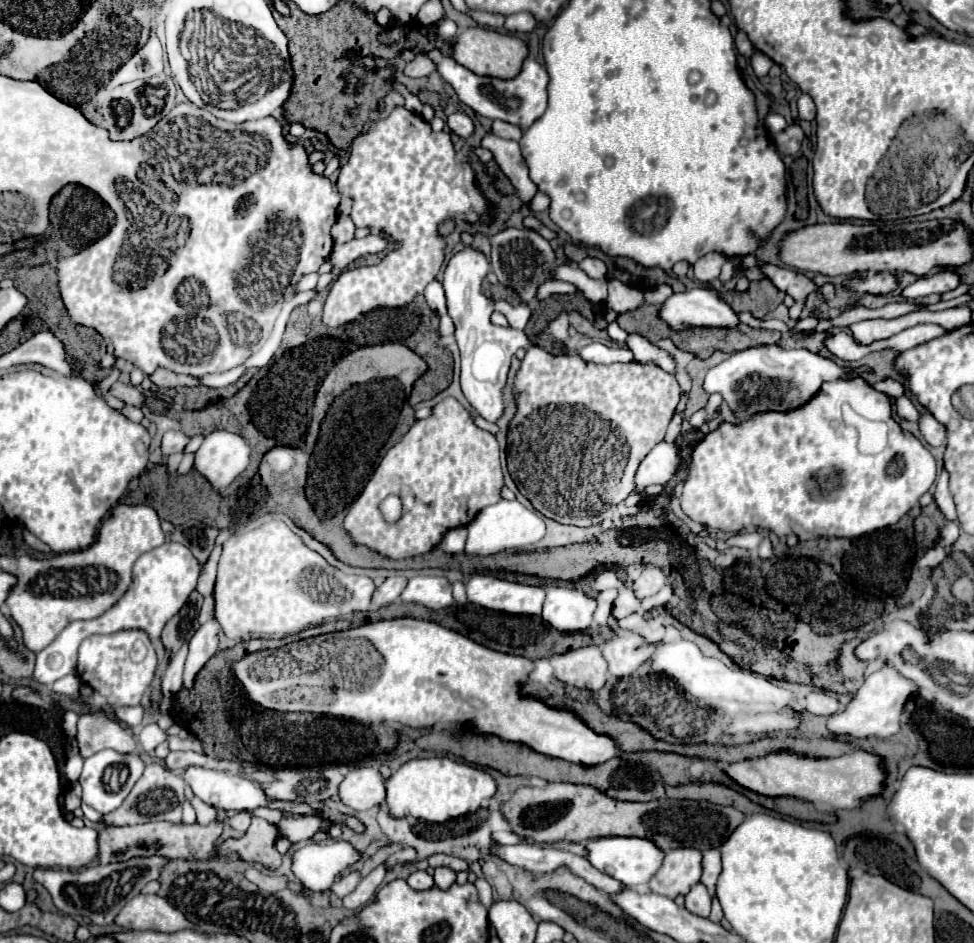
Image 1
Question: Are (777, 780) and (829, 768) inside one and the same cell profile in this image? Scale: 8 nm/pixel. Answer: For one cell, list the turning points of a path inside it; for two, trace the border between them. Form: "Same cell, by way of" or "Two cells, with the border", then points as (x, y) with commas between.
Same cell, by way of (801, 767)

